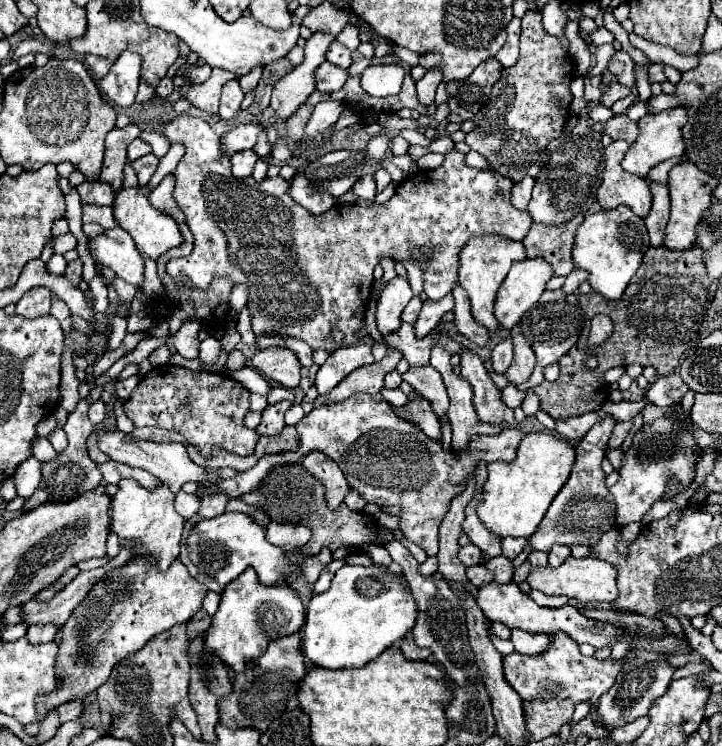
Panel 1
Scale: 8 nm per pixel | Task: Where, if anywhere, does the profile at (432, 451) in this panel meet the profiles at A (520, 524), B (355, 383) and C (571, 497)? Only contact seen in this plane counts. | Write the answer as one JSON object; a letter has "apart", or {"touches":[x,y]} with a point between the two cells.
{"A":{"touches":[513,459]},"B":{"touches":[346,398]},"C":"apart"}

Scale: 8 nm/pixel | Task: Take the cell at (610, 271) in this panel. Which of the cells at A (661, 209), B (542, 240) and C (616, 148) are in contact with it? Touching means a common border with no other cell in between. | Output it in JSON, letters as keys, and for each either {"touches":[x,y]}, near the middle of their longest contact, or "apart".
{"A":{"touches":[647,232]},"B":{"touches":[573,243]},"C":{"touches":[627,206]}}

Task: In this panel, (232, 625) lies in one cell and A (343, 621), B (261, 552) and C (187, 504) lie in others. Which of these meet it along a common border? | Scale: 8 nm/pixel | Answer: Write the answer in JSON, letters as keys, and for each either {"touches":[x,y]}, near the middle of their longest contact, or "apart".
{"A":{"touches":[304,616]},"B":{"touches":[257,578]},"C":"apart"}

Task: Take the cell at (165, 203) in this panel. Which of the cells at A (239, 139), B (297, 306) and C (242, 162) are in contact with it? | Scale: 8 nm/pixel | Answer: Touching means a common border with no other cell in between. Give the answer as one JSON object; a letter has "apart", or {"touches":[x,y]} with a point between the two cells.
{"A":"apart","B":{"touches":[175,199]},"C":"apart"}

